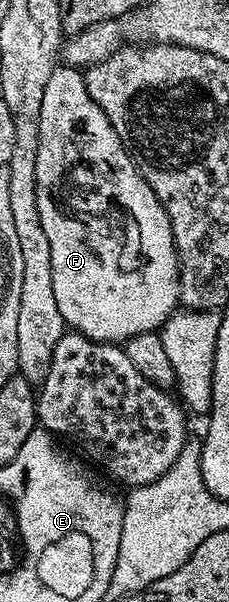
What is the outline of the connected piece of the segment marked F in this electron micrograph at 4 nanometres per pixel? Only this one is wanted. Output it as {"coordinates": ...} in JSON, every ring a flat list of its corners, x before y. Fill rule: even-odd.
{"coordinates":[[55,66,52,77,48,77,48,85,44,85,44,102,40,105,40,149,36,149,36,209,40,209,40,225,44,225,44,234,48,237,48,246,52,253,52,289,56,292,56,305,67,328,101,343,122,345,140,333,157,332,162,324,179,310,178,254,168,213,156,193,152,193,148,181,143,179,138,171,134,158,120,141,116,129,112,129,104,109,100,109,96,101,92,101,86,88,86,76,76,67]]}

